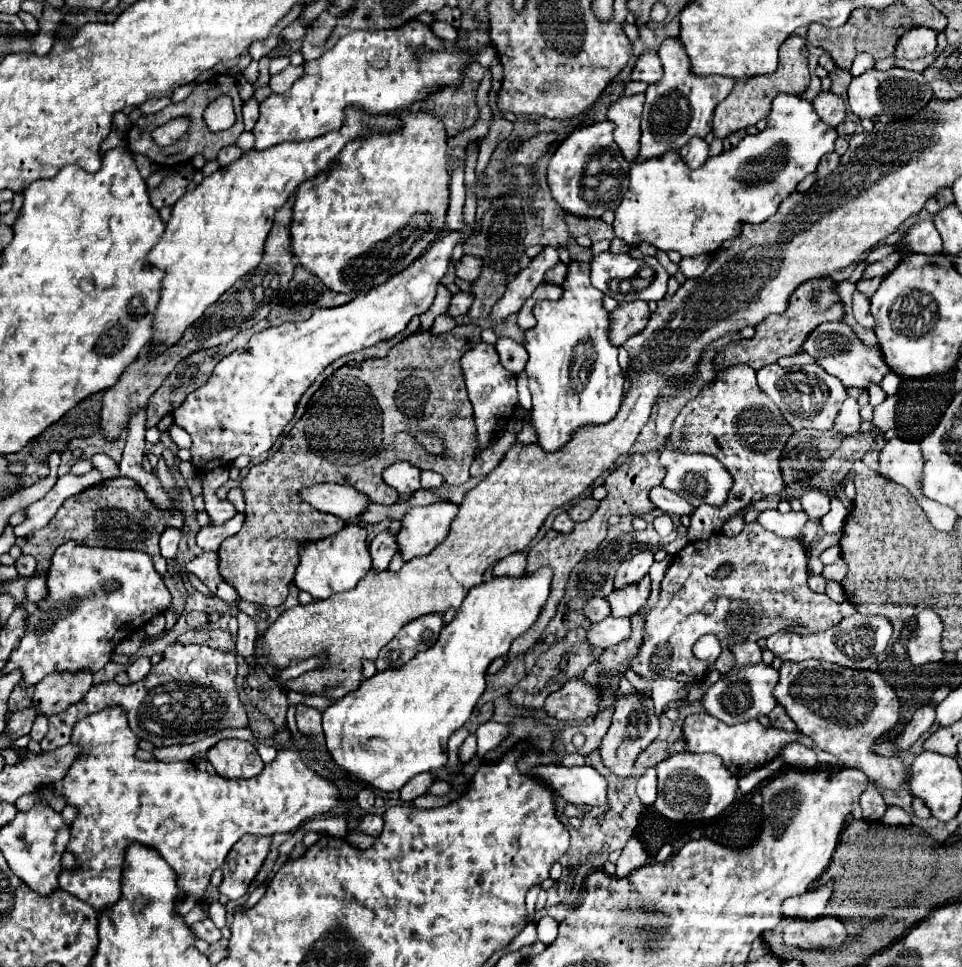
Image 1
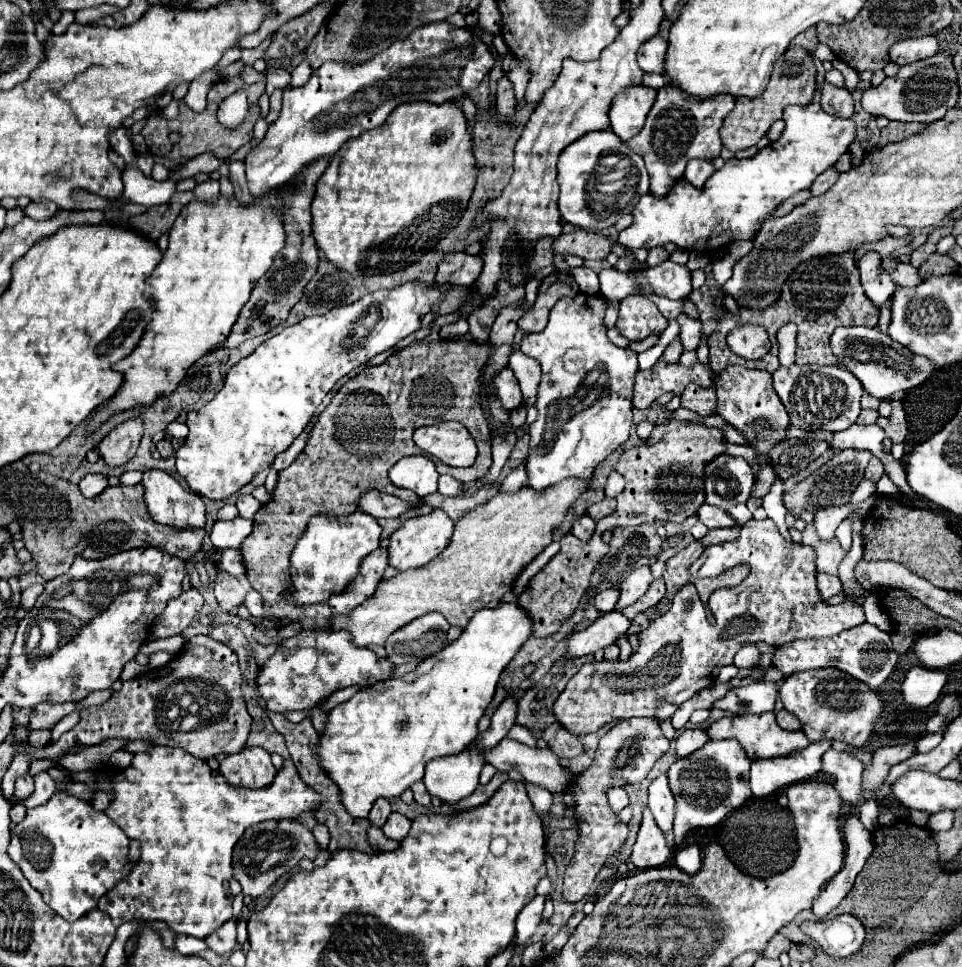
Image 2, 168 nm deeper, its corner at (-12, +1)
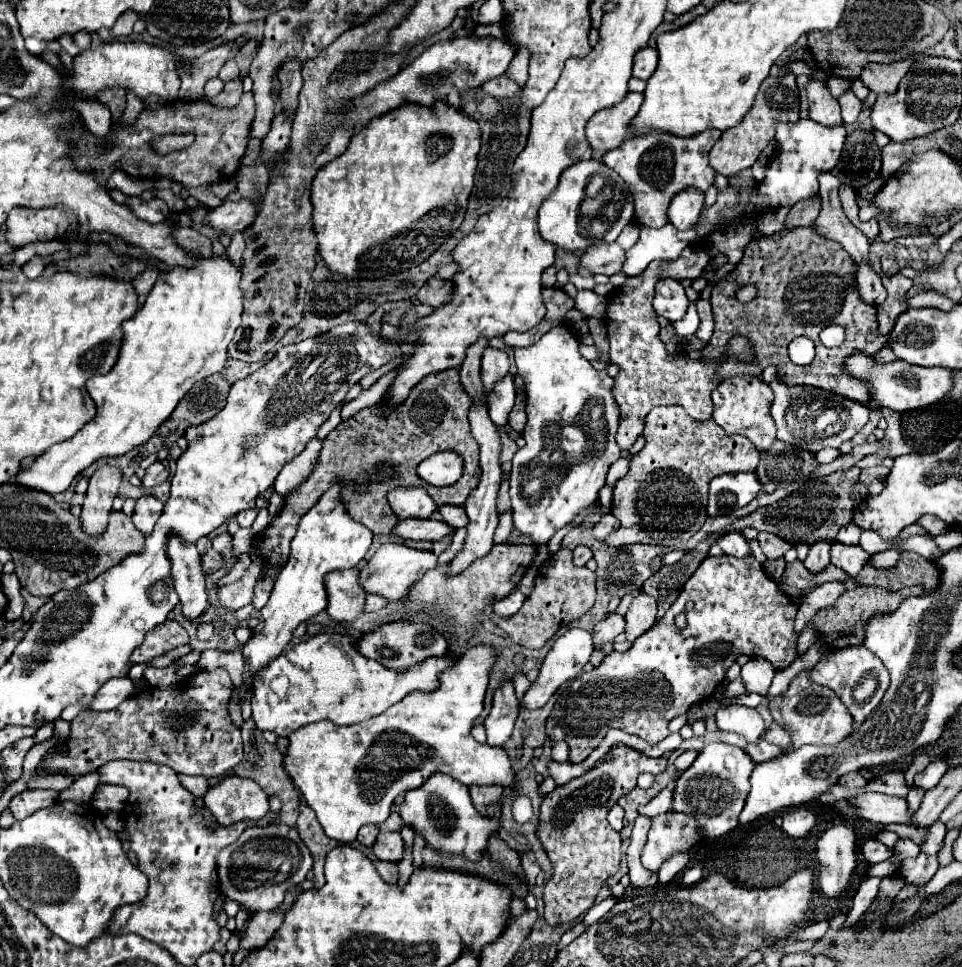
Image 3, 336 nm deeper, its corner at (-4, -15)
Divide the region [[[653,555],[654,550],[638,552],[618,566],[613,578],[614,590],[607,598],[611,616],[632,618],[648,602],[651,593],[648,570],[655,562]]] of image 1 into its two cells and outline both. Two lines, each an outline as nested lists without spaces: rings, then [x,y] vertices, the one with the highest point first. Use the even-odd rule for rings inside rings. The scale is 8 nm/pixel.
[[[646,550],[633,554],[618,566],[613,578],[614,590],[628,588],[648,576],[648,570],[654,563],[654,550]]]
[[[644,576],[640,582],[625,589],[613,590],[607,601],[611,607],[611,616],[632,618],[632,615],[645,606],[650,595],[650,577]]]

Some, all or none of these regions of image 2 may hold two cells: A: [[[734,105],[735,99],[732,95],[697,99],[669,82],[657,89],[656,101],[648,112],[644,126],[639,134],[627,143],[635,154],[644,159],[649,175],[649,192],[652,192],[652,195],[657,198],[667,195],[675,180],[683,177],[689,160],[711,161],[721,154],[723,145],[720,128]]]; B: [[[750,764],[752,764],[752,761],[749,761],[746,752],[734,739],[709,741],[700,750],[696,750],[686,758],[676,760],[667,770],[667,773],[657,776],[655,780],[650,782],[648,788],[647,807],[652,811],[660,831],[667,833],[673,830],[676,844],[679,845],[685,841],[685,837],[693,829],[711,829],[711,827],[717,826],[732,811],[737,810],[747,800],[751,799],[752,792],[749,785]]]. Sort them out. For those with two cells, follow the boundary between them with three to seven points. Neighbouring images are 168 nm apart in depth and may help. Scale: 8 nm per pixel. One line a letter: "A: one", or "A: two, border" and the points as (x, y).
A: one
B: two, border (667, 773), (669, 790), (674, 799), (673, 829)

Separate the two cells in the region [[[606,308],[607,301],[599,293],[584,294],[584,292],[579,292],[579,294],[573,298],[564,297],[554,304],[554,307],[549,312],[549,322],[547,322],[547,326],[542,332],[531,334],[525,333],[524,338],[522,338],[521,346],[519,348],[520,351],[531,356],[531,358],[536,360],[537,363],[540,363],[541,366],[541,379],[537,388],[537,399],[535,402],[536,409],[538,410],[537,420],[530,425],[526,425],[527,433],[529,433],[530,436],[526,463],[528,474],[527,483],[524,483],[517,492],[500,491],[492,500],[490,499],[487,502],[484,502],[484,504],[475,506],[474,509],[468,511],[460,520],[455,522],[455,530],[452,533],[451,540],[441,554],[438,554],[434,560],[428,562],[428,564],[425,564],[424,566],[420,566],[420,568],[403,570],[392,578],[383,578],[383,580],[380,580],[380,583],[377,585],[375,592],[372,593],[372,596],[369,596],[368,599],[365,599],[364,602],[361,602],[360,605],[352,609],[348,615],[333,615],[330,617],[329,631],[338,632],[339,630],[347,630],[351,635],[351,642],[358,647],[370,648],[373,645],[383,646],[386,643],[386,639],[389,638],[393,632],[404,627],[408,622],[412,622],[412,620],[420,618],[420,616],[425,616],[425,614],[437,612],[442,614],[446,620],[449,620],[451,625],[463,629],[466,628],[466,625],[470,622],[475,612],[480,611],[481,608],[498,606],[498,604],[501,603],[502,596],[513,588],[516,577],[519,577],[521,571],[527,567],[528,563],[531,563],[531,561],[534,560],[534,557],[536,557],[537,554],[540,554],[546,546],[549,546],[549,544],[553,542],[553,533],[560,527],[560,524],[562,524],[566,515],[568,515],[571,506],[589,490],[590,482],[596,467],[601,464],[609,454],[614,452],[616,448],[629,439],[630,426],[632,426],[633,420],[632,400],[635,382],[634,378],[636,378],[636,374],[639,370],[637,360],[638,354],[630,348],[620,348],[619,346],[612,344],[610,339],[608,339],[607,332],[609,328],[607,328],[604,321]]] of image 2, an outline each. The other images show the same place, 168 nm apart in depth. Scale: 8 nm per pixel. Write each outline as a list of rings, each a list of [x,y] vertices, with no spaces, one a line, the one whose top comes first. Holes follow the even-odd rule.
[[[579,292],[578,295],[573,298],[564,297],[558,300],[554,307],[549,312],[549,322],[547,322],[546,328],[542,332],[538,333],[525,333],[524,338],[522,338],[520,351],[524,354],[531,356],[537,363],[541,366],[541,379],[539,386],[537,388],[537,399],[535,402],[536,409],[538,410],[537,420],[532,424],[527,426],[527,433],[529,433],[529,449],[527,453],[527,484],[531,487],[533,491],[543,491],[546,488],[553,486],[553,484],[560,483],[564,479],[569,477],[585,479],[586,482],[591,482],[593,473],[596,467],[604,461],[605,458],[612,452],[616,450],[621,444],[626,442],[629,438],[630,429],[632,426],[632,400],[633,400],[633,387],[634,378],[639,370],[638,367],[638,354],[636,351],[630,348],[620,348],[615,344],[612,344],[610,339],[608,339],[608,330],[604,316],[606,313],[607,301],[602,297],[601,294],[584,294],[584,292]]]
[[[569,477],[543,491],[533,491],[524,483],[517,492],[498,492],[492,500],[475,506],[455,522],[455,530],[448,546],[434,560],[420,568],[403,570],[392,578],[380,580],[372,596],[352,609],[348,615],[330,617],[329,631],[347,630],[355,646],[370,648],[373,645],[383,646],[393,632],[428,613],[437,612],[449,620],[451,625],[460,629],[466,628],[475,612],[501,603],[502,596],[513,588],[521,571],[553,542],[553,533],[560,527],[571,506],[589,490],[589,487],[590,482],[586,482],[585,479]]]

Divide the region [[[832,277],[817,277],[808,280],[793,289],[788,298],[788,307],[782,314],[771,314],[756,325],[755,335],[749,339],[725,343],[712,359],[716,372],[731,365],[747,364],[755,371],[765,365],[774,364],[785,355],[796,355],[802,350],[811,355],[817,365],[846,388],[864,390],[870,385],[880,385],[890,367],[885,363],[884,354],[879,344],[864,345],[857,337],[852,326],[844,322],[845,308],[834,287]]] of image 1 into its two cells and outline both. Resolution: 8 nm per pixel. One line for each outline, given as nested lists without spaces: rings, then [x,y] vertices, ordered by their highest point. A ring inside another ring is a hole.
[[[817,277],[808,280],[793,289],[792,296],[788,298],[788,307],[782,314],[771,314],[756,325],[755,335],[749,339],[740,339],[737,342],[725,343],[712,359],[716,372],[731,365],[747,364],[755,371],[765,365],[774,364],[785,355],[796,355],[803,350],[808,335],[818,325],[827,322],[844,322],[845,308],[841,298],[834,287],[832,277]]]
[[[827,322],[818,325],[817,329],[813,329],[808,335],[803,351],[811,355],[817,365],[825,369],[829,375],[837,377],[846,388],[868,390],[870,385],[880,385],[880,381],[891,371],[885,363],[879,344],[864,345],[852,330],[852,326],[845,322]]]

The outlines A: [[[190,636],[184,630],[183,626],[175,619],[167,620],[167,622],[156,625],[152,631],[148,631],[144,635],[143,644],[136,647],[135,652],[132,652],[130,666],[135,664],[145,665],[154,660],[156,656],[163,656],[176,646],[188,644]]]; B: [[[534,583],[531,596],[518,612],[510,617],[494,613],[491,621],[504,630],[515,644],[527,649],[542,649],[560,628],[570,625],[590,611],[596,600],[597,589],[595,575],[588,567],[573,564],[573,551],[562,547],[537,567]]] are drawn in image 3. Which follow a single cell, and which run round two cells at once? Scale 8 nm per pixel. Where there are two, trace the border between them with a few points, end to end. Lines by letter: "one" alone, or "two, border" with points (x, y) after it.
A: one
B: one

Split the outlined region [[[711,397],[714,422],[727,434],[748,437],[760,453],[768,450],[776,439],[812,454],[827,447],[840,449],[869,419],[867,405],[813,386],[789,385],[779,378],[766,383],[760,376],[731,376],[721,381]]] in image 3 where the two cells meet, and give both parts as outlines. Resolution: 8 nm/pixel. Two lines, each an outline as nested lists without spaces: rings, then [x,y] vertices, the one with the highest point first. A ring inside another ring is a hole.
[[[731,376],[721,381],[720,386],[711,394],[713,400],[714,422],[719,424],[727,434],[748,437],[760,453],[764,453],[776,441],[777,429],[771,415],[771,405],[775,397],[769,383],[754,376]]]
[[[779,378],[769,382],[775,397],[771,405],[771,415],[775,423],[777,440],[802,448],[808,452],[822,448],[840,449],[843,442],[852,440],[869,419],[867,405],[832,394],[820,388],[806,385],[789,385]]]

